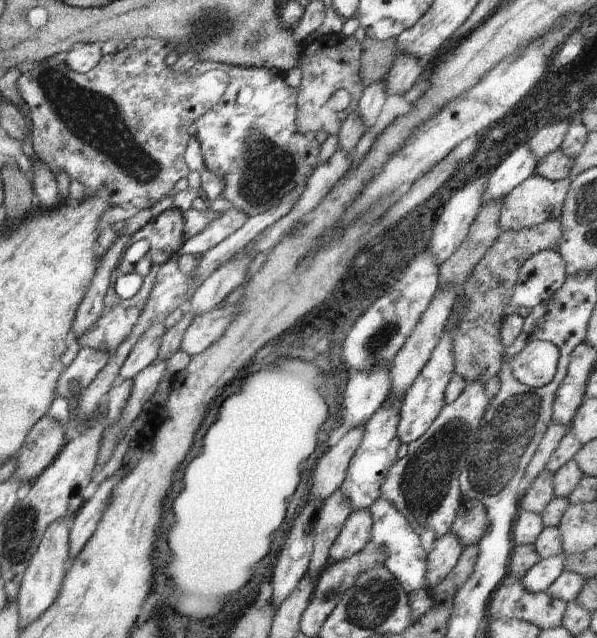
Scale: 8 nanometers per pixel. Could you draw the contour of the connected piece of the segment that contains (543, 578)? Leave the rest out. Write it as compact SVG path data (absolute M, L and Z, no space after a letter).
M562 552L552 558L540 559L540 562L534 564L519 580L522 586L528 592L540 593L548 590L548 586L552 586L552 582L556 582L556 578L565 571L565 554Z

